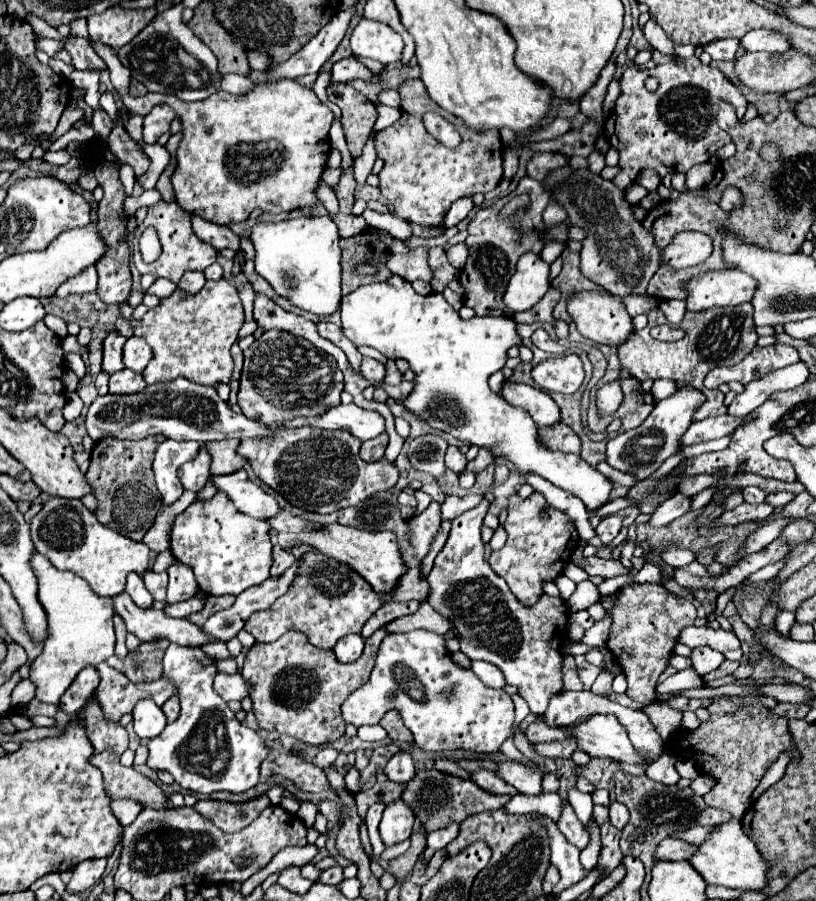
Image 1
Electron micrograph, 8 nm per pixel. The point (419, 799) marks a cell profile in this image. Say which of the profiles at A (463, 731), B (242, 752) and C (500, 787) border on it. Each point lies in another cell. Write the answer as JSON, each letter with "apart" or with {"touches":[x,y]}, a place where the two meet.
{"A":"apart","B":"apart","C":{"touches":[485,790]}}

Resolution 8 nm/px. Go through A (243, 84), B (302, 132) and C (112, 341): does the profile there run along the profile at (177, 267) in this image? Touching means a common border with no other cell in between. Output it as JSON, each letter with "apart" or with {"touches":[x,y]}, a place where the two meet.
{"A":"apart","B":{"touches":[181,208]},"C":"apart"}

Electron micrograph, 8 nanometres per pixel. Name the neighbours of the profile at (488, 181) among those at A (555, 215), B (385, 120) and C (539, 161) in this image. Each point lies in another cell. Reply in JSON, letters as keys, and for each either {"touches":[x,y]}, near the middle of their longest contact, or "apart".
{"A":"apart","B":{"touches":[391,124]},"C":"apart"}

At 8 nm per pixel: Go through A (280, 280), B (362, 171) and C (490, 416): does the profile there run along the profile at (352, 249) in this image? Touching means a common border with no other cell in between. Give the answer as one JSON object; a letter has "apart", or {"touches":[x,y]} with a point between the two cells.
{"A":{"touches":[340,267]},"B":"apart","C":{"touches":[367,284]}}

